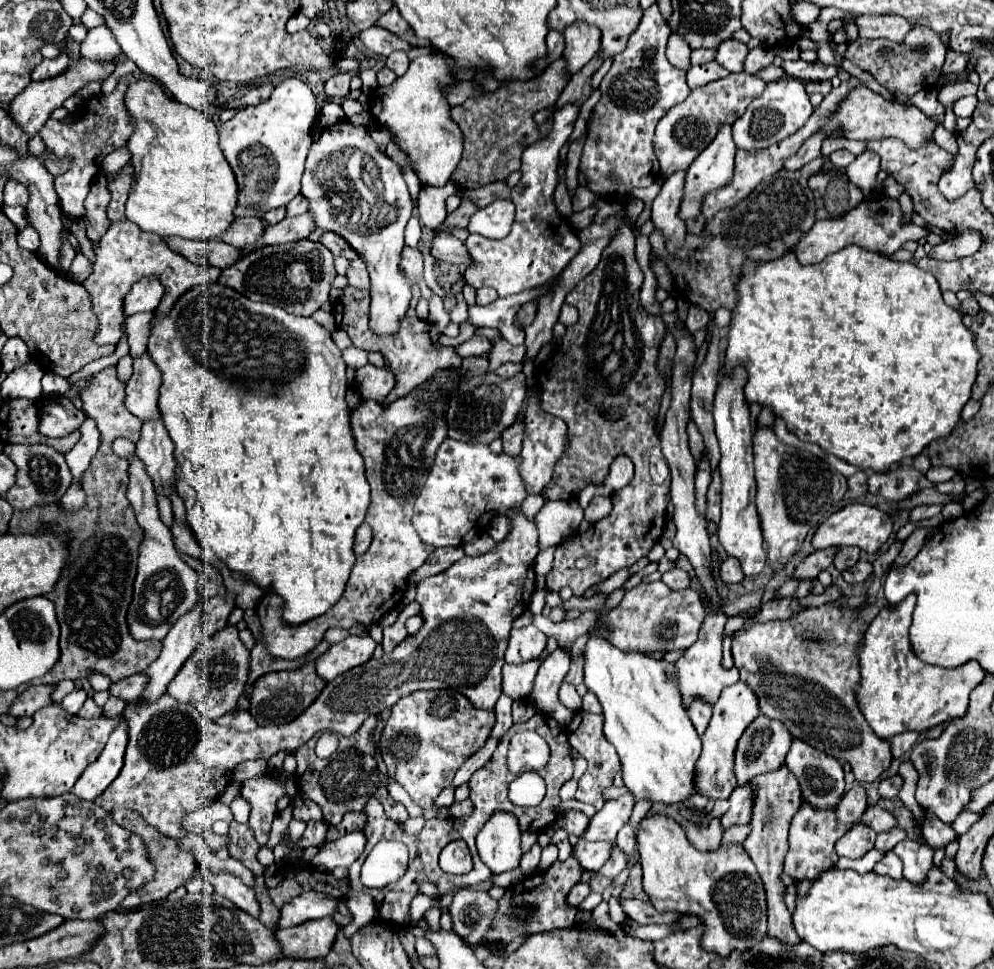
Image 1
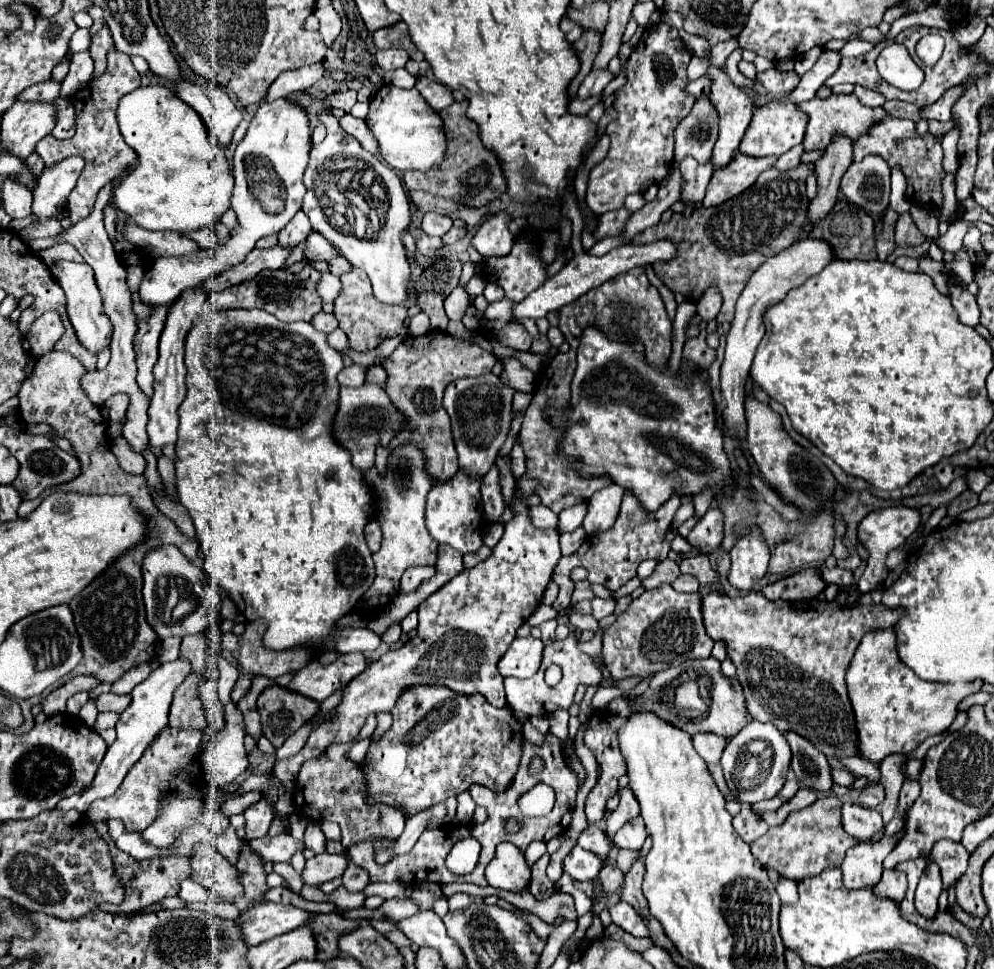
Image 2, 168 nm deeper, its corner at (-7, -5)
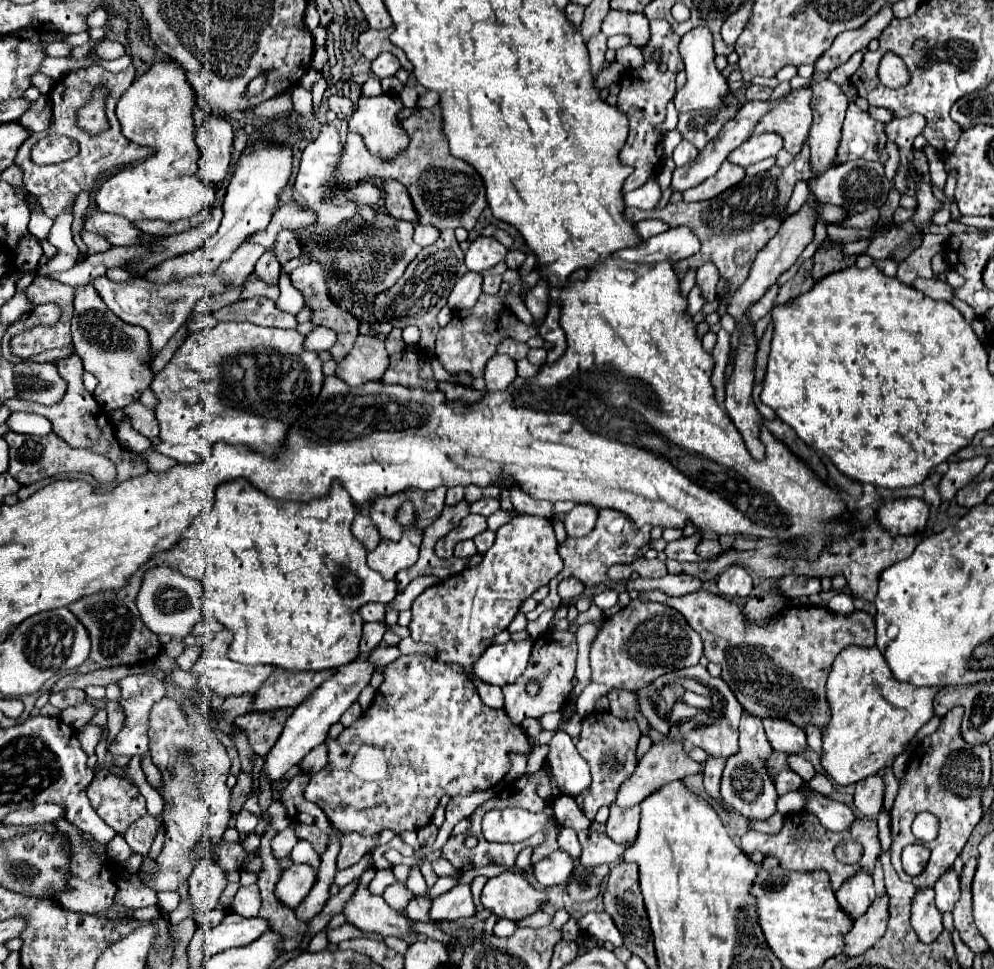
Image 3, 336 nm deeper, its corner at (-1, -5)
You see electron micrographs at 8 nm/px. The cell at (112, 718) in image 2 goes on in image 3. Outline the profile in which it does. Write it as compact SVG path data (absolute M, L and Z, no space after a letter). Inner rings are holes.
M84 725L78 731L78 739L80 739L80 743L82 743L82 747L84 747L84 751L86 751L88 757L94 755L94 749L96 749L96 745L100 741L100 731L102 729L96 727L96 725Z

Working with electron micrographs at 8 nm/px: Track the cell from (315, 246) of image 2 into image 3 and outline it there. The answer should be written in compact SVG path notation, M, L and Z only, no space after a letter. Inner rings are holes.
M280 231L276 241L274 241L274 245L270 247L270 251L278 257L278 261L282 265L302 253L302 249L298 245L298 237L296 237L294 231Z

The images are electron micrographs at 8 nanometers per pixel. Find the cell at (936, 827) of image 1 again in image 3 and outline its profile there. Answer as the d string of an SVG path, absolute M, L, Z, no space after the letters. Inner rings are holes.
M948 871L948 875L944 875L944 879L940 879L940 883L936 883L934 891L936 891L938 911L942 911L942 913L952 911L956 901L960 899L960 879L958 879L958 875L954 871Z

